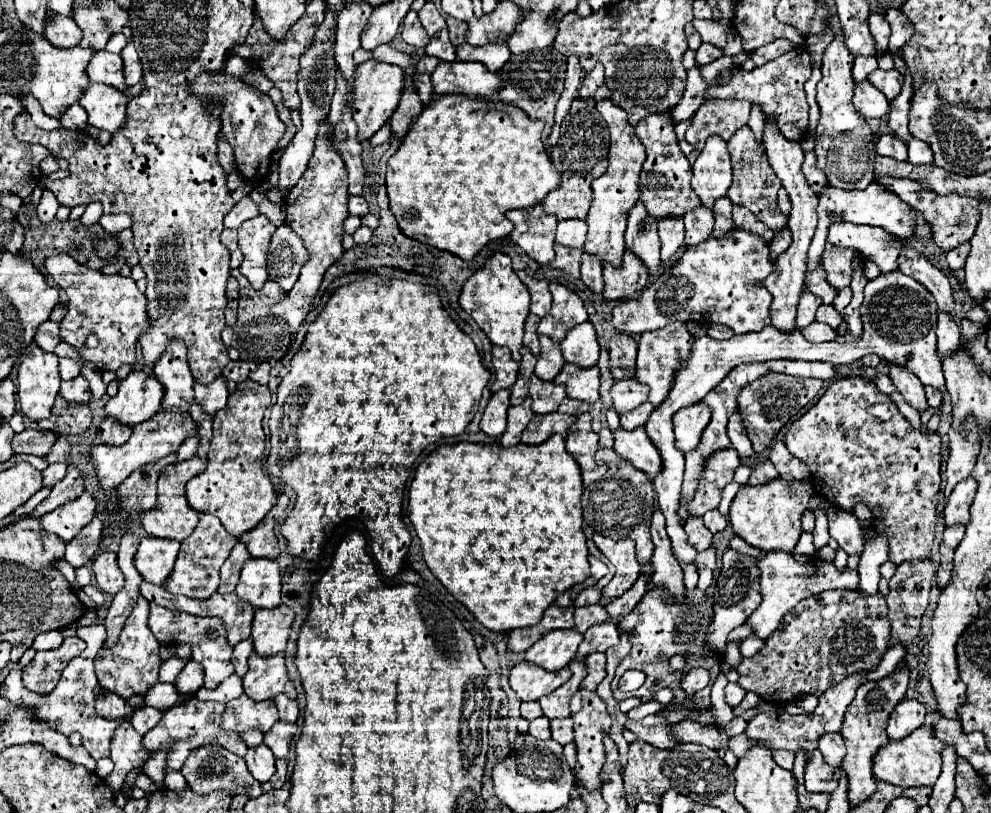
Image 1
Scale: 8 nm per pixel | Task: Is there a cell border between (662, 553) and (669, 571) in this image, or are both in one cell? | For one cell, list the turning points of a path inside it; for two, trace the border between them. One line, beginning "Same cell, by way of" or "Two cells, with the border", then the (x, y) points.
Same cell, by way of (663, 562)

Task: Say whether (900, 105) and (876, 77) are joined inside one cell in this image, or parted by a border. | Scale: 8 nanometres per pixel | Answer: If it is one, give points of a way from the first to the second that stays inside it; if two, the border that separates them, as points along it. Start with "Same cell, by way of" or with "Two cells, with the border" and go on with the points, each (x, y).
Two cells, with the border (890, 102), (901, 92), (904, 83), (903, 74), (899, 73), (894, 68)

